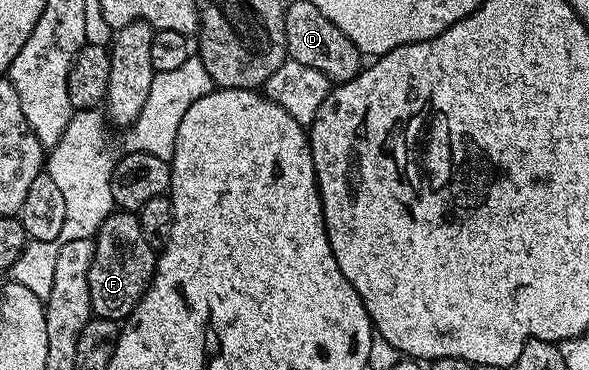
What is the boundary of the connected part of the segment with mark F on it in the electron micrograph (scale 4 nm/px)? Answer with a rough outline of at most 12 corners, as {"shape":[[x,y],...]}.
{"shape":[[113,211],[94,238],[90,303],[123,322],[156,274],[139,216]]}

